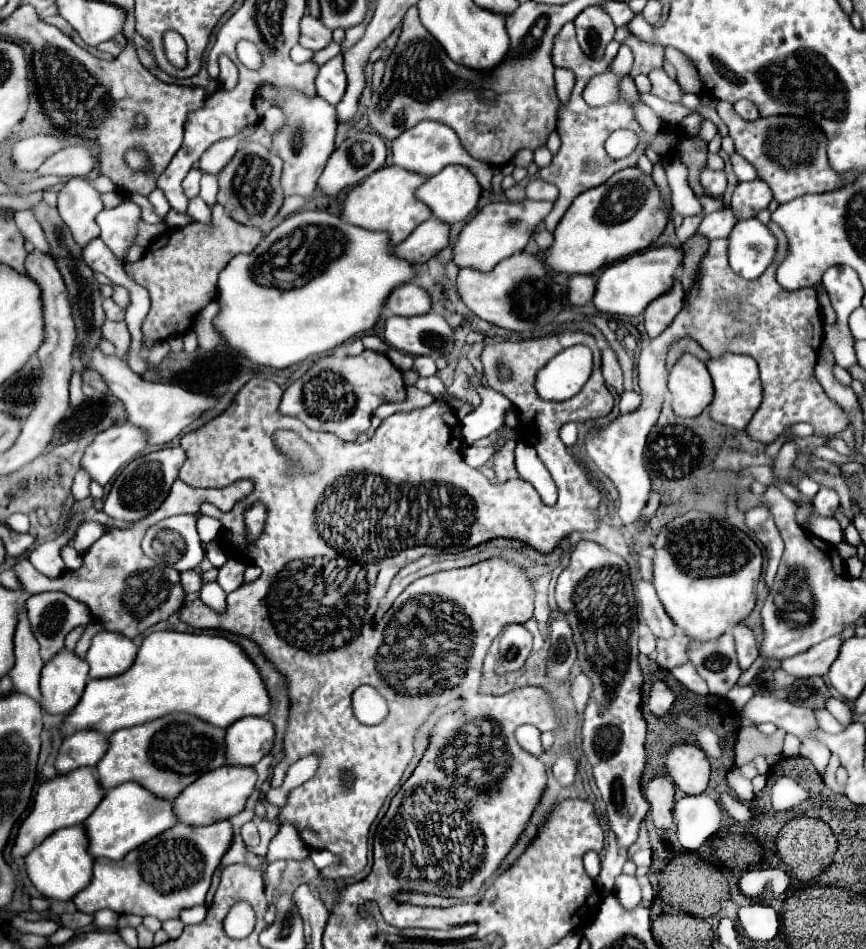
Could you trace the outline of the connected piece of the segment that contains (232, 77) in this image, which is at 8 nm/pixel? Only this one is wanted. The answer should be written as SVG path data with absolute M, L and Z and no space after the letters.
M221 55L219 59L221 65L221 75L219 75L219 89L233 89L237 85L237 67L225 57Z

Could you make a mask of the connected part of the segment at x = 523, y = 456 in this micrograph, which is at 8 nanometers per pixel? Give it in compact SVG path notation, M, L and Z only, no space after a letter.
M519 441L515 447L515 469L519 477L529 481L544 504L553 506L558 497L557 488L545 465L539 461L537 451L528 442Z

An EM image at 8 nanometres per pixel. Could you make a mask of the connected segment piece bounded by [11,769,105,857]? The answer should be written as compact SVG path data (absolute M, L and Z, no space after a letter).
M75 769L67 775L57 775L55 779L45 781L37 789L31 813L23 819L23 823L17 831L15 843L11 847L11 855L25 857L27 853L31 853L31 849L41 845L43 839L47 839L57 829L81 825L95 811L95 807L99 805L103 795L105 795L105 789L99 789L99 781L97 781L93 769Z

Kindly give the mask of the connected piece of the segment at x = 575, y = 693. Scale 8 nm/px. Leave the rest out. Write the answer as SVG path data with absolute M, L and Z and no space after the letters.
M583 673L577 675L577 679L571 683L571 697L575 701L577 711L583 711L587 699L589 699L589 693L591 693L591 681Z

